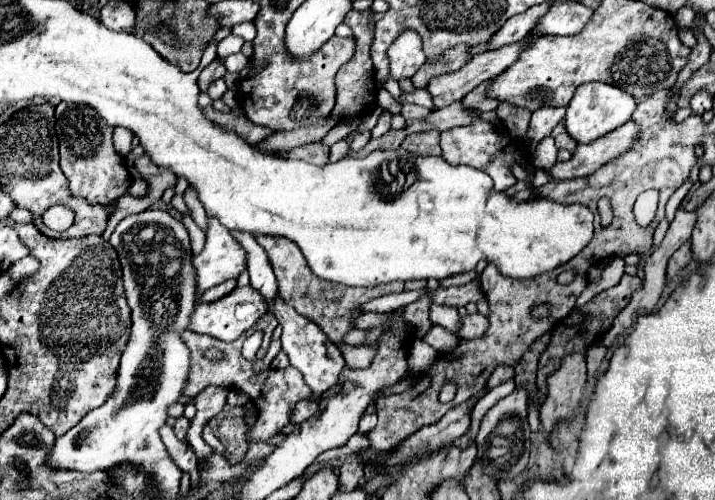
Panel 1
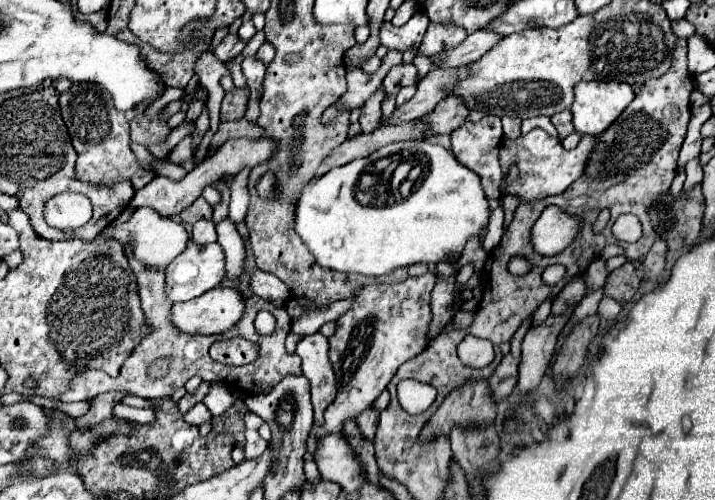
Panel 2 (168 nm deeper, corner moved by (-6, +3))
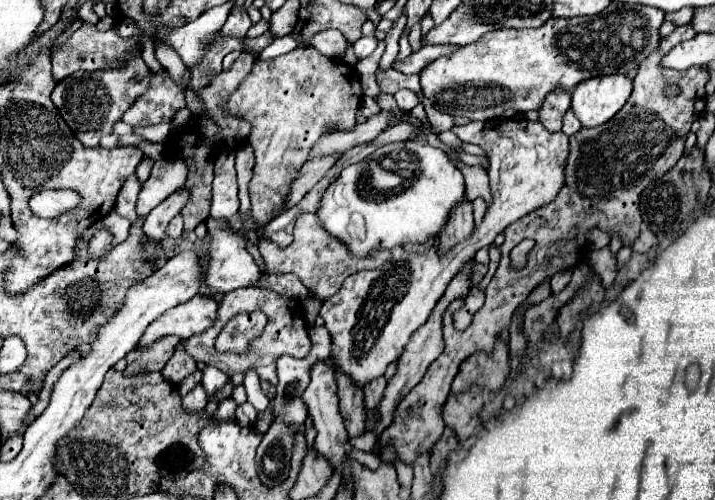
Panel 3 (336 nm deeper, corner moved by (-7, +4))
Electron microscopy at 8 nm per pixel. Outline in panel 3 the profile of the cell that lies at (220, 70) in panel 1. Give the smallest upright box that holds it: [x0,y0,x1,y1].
[221,8,251,40]

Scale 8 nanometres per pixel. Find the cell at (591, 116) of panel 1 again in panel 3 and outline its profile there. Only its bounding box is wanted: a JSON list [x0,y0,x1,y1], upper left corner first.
[571,74,633,128]

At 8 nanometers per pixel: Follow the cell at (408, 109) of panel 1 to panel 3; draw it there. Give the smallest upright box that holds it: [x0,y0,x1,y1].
[395,90,419,110]

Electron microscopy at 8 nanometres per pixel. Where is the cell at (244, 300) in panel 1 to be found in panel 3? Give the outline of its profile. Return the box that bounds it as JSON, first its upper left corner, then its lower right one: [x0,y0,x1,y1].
[137,294,219,346]

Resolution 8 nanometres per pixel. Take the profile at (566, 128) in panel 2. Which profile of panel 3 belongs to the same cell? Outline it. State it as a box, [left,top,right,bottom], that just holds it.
[539,90,571,132]

